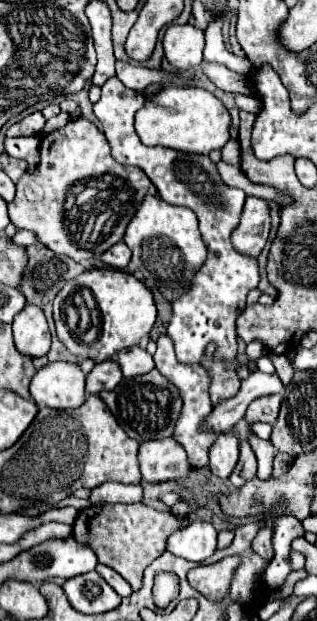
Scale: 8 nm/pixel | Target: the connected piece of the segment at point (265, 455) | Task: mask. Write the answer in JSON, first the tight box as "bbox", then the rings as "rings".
{"bbox":[250,435,274,481],"rings":[[[256,435],[250,437],[250,445],[258,457],[258,477],[262,481],[270,479],[272,475],[272,459],[274,459],[274,447],[270,441],[262,441],[262,439],[256,439]]]}

